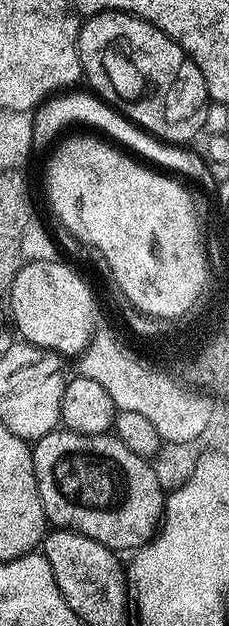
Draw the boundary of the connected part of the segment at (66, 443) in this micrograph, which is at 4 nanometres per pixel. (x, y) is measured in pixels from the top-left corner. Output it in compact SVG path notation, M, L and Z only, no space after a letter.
M54 431L40 437L32 451L39 499L50 526L70 529L72 533L95 539L114 551L136 551L153 540L163 520L166 494L157 477L157 469L149 466L146 458L128 449L116 435Z

